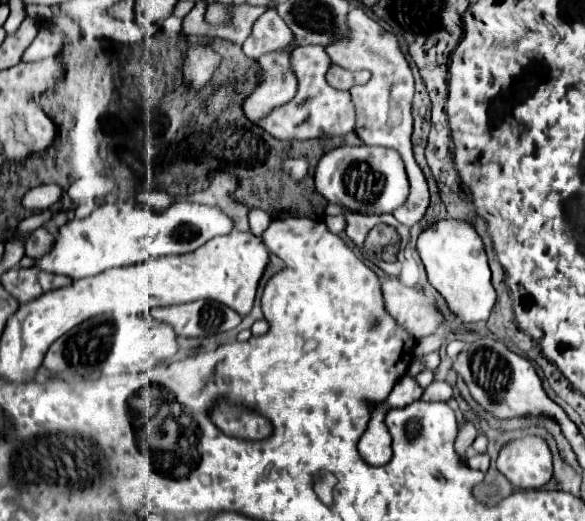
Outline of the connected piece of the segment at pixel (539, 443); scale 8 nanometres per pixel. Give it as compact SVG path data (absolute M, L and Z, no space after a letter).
M528 434L520 440L510 440L502 446L498 470L518 484L514 478L544 478L550 480L552 452L542 436Z

